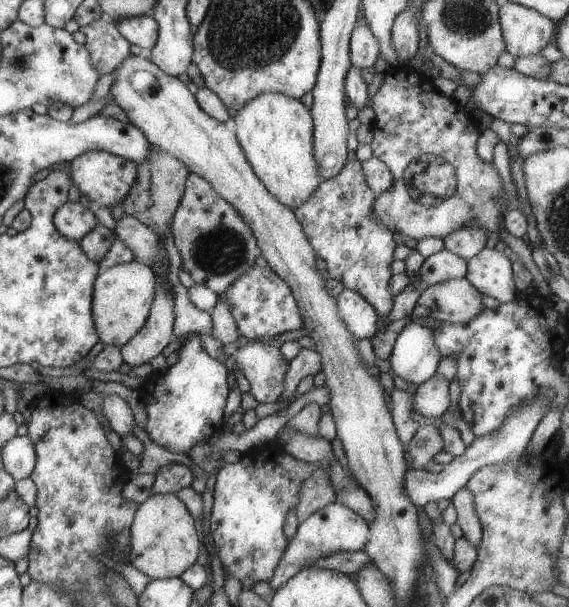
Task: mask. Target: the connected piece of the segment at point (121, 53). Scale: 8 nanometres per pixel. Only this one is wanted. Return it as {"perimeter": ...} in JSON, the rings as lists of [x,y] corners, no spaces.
{"perimeter":[[[108,17],[91,20],[87,26],[78,28],[85,36],[84,46],[95,66],[97,74],[110,74],[129,56],[129,42],[126,42]]]}

